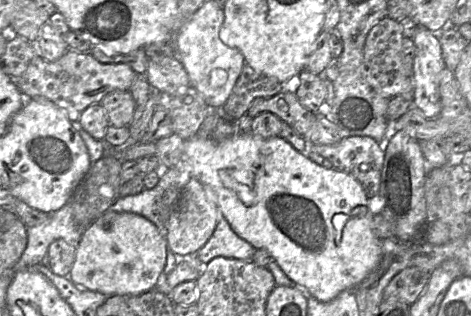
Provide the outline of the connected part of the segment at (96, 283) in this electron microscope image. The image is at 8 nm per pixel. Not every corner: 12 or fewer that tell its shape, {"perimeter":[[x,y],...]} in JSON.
{"perimeter":[[105,212],[69,279],[106,296],[153,290],[168,244],[147,218]]}

